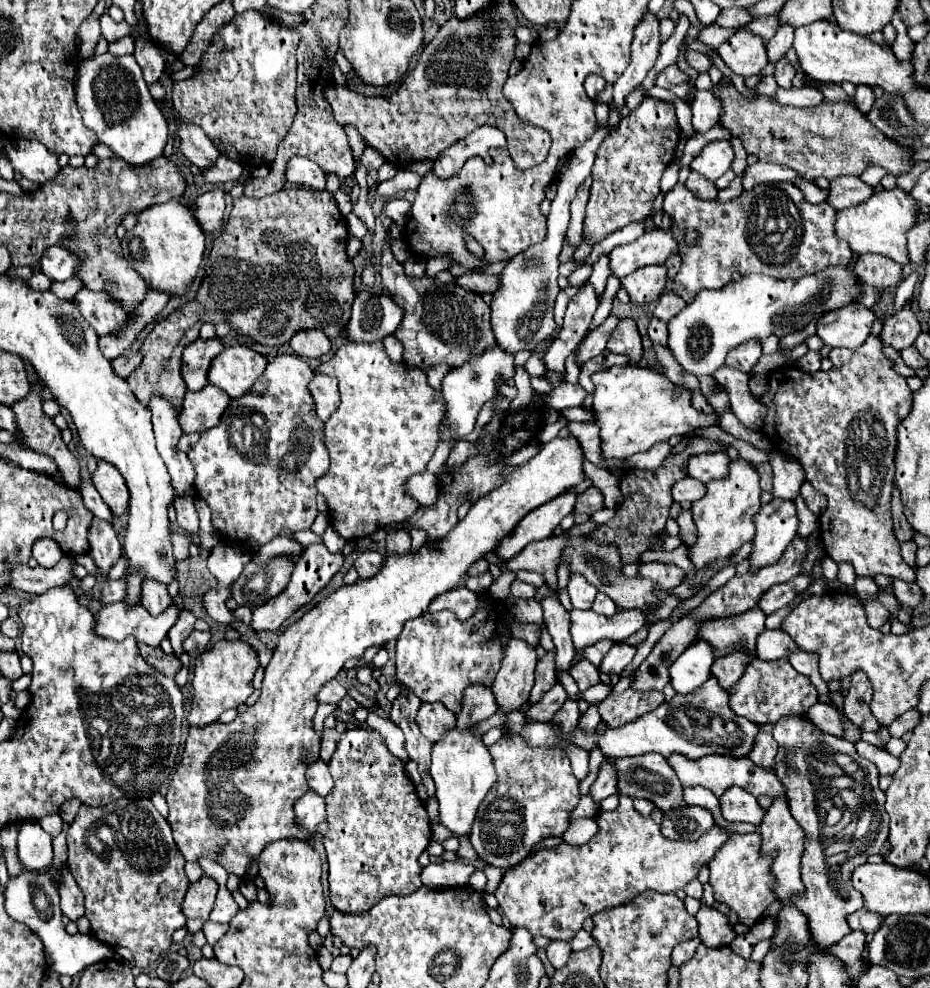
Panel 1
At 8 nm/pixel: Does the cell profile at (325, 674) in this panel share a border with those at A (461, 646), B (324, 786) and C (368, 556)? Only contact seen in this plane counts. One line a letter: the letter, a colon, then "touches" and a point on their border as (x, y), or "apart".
A: touches (408, 620)
B: touches (306, 770)
C: touches (376, 571)

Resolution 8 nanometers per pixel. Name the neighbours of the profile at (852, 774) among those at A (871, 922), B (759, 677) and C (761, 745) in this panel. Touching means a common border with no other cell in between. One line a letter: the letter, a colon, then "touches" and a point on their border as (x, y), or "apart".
A: touches (851, 913)
B: touches (789, 713)
C: touches (776, 749)

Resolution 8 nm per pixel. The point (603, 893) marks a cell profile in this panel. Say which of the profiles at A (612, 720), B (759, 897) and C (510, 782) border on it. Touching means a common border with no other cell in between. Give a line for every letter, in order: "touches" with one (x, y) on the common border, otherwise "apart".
A: apart
B: touches (718, 850)
C: touches (520, 862)

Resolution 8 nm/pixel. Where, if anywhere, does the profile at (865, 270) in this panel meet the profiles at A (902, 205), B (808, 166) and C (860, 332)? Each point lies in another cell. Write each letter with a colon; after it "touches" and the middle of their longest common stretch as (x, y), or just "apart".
A: touches (883, 256)
B: apart
C: touches (864, 304)

